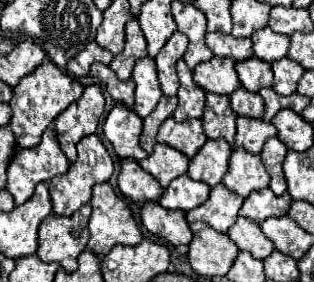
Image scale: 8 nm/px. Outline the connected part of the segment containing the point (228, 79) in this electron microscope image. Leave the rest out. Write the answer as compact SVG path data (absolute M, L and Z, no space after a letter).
M211 58L209 62L199 64L193 70L193 82L209 94L223 96L231 96L237 88L241 88L235 62L231 62L231 58Z

